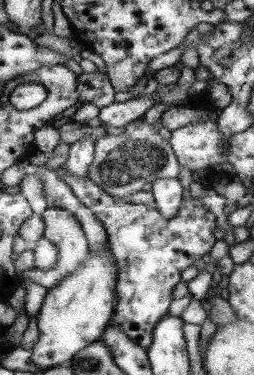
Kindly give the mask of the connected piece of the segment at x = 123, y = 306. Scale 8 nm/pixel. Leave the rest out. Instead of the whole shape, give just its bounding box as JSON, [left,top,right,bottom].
[55,166,216,349]

